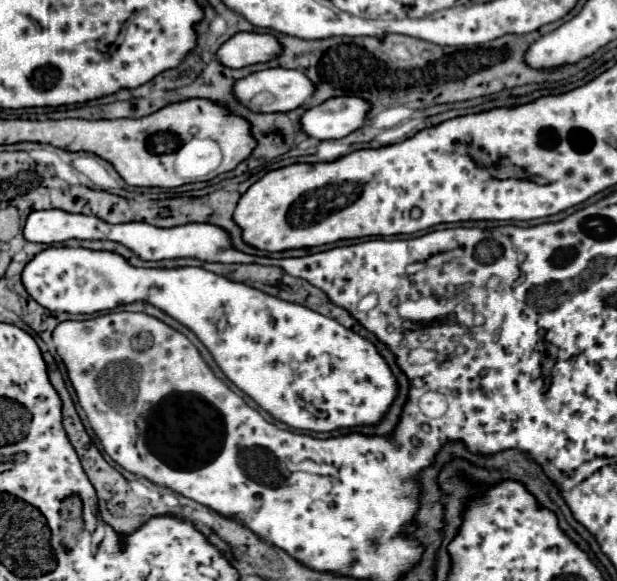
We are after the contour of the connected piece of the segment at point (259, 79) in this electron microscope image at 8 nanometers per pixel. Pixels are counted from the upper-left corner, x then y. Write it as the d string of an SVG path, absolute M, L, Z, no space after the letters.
M270 68L254 72L242 80L234 82L234 96L236 100L252 112L272 114L272 112L290 112L296 106L302 106L304 100L312 96L312 82L300 70L284 70L284 68Z

